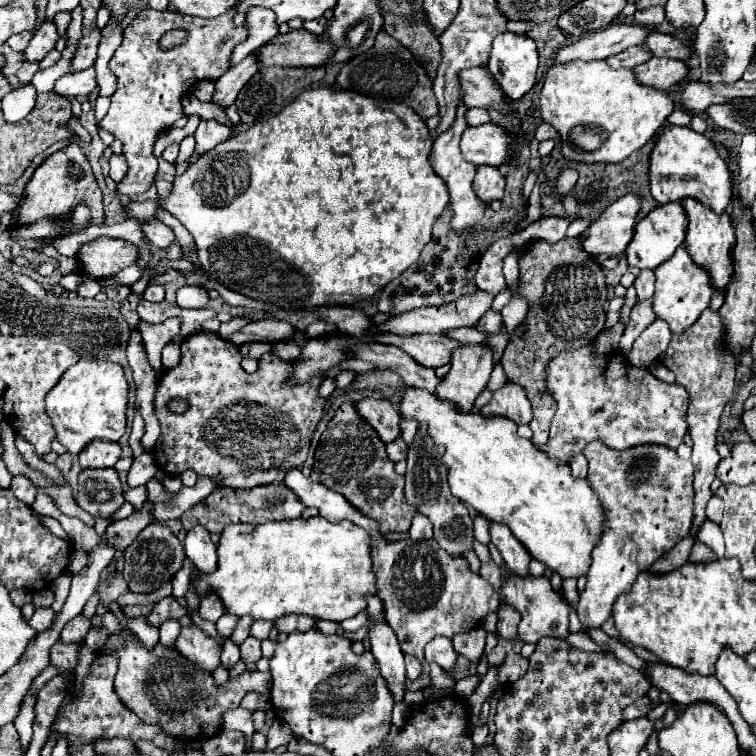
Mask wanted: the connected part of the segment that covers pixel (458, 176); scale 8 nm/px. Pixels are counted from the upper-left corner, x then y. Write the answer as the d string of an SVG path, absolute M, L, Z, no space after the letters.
M459 105L457 107L457 119L455 123L445 131L441 133L437 139L435 139L435 145L433 145L433 167L435 167L435 173L445 181L447 189L449 189L449 209L453 211L453 217L451 217L451 229L455 233L463 233L467 231L469 227L477 225L481 219L483 219L483 213L485 213L485 203L477 199L477 195L473 193L473 177L475 177L475 165L465 161L461 157L461 151L459 151L459 139L461 139L461 133L465 131L467 127L467 121L465 121L465 107Z

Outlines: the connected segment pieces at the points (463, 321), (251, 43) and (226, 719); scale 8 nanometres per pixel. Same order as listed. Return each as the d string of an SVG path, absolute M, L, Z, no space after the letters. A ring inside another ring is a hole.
M477 289L475 295L461 295L457 301L451 301L439 307L419 307L415 311L395 315L387 323L379 325L379 329L399 333L399 335L417 335L417 333L441 333L443 329L451 329L451 327L473 327L483 313L491 308L492 303L493 295L489 295L483 289Z
M251 7L247 9L245 21L249 27L249 35L245 43L239 43L239 47L235 47L235 51L231 53L231 65L239 65L249 53L253 53L257 47L265 45L279 33L279 27L275 27L275 13L271 9Z
M231 709L231 711L223 713L222 720L222 730L243 731L251 739L251 733L253 733L251 711L247 711L247 709Z

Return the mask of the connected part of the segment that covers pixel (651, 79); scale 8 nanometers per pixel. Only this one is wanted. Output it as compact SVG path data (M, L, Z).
M653 57L647 63L633 69L635 79L653 89L669 89L671 85L681 81L687 75L687 71L687 63L667 57Z

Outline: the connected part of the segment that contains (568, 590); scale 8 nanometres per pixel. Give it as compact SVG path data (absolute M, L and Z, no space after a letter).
M565 579L563 581L563 595L569 603L577 605L577 599L579 599L579 593L577 593L577 579Z

